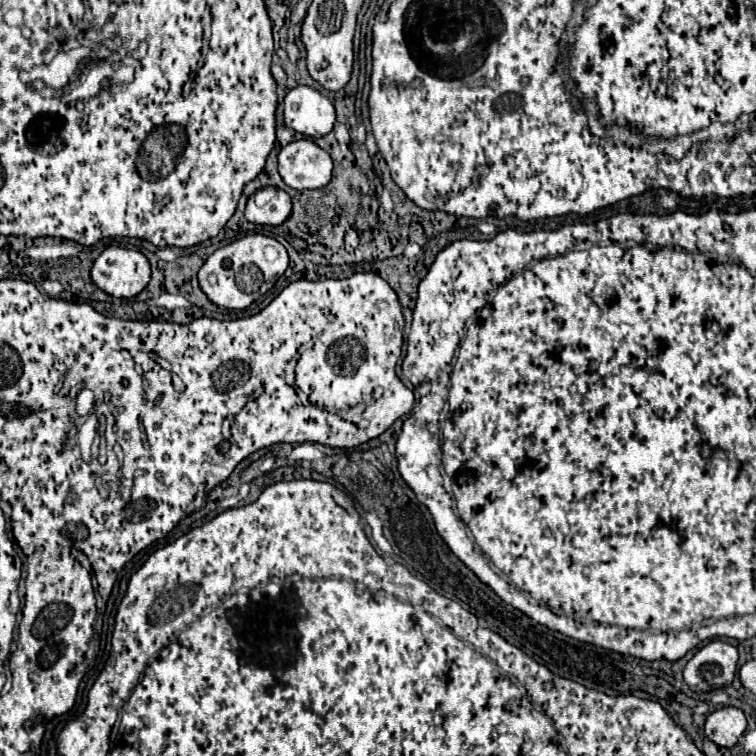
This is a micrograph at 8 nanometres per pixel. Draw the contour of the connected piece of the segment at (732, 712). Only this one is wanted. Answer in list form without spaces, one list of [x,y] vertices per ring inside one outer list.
[[[717,708],[707,716],[705,734],[717,746],[731,748],[747,728],[745,714],[739,708]]]

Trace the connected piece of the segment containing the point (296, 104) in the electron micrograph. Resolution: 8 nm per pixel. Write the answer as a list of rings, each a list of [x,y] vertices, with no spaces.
[[[297,86],[285,96],[285,124],[303,136],[321,138],[333,130],[335,106],[319,90]]]

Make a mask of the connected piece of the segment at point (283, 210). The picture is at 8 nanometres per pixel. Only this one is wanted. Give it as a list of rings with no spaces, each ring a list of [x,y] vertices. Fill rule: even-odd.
[[[263,188],[255,192],[247,200],[245,208],[245,218],[253,224],[269,224],[269,226],[279,226],[291,216],[291,198],[285,190],[279,188]],[[259,194],[273,194],[271,200],[259,200]]]

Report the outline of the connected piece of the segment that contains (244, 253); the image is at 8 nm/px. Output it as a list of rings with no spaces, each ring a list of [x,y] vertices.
[[[249,234],[215,250],[199,270],[199,286],[205,296],[219,308],[243,310],[259,296],[263,296],[289,266],[287,250],[275,238],[263,234]]]

